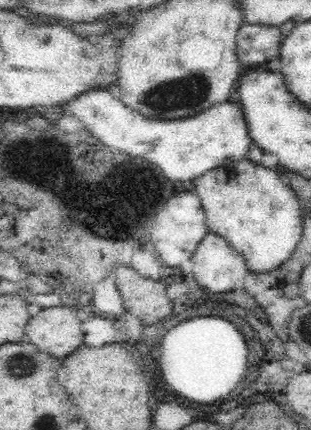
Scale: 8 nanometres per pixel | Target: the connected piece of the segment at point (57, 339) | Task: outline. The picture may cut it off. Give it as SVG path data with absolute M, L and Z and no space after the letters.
M67 306L40 310L25 325L24 341L34 344L53 358L65 358L85 340L82 321L77 318L77 312Z

